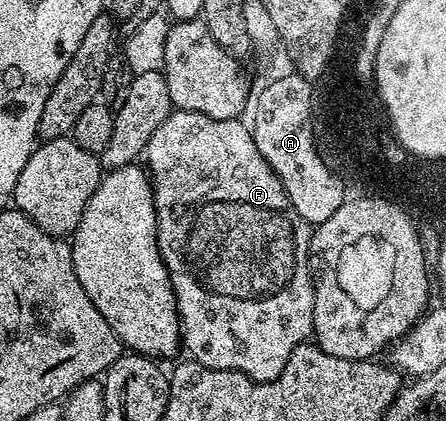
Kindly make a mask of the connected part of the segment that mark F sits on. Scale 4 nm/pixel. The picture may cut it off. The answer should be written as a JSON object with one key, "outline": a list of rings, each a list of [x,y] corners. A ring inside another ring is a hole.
{"outline":[[[175,109],[153,131],[147,144],[145,168],[155,190],[155,214],[157,215],[157,235],[159,254],[169,271],[171,286],[175,292],[175,302],[179,308],[181,324],[181,345],[188,349],[190,360],[214,369],[232,369],[247,373],[254,381],[273,381],[281,375],[289,355],[296,347],[304,344],[314,334],[313,307],[315,306],[315,282],[313,265],[309,260],[311,252],[312,226],[308,225],[301,215],[289,203],[289,195],[281,183],[281,179],[269,167],[267,160],[257,149],[250,128],[242,125],[242,120],[213,119],[209,115],[201,115],[197,111]]]}

